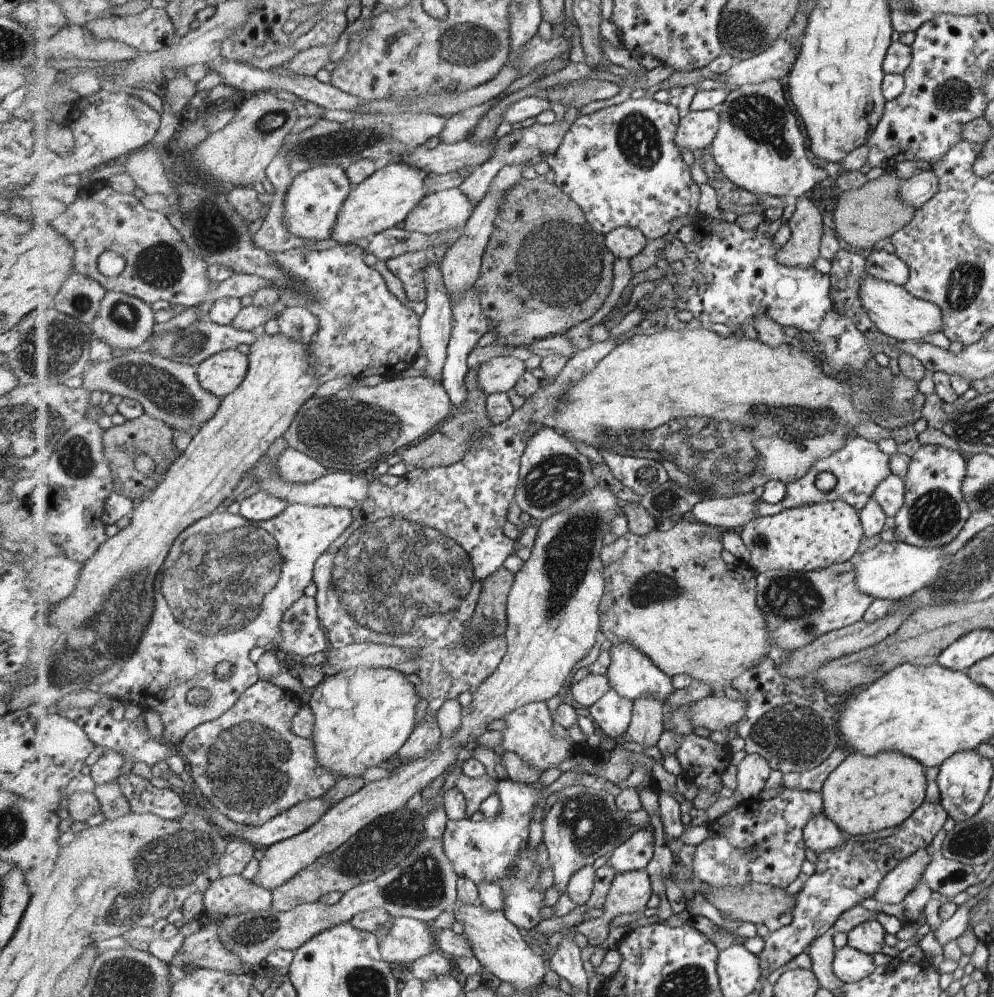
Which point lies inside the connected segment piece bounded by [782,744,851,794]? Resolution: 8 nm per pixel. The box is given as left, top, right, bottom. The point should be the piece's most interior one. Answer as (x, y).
(813, 780)

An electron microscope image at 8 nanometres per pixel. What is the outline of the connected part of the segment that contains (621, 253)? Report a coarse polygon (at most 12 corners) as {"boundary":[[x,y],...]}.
{"boundary":[[619,227],[606,234],[618,258],[633,258],[647,246],[640,228]]}

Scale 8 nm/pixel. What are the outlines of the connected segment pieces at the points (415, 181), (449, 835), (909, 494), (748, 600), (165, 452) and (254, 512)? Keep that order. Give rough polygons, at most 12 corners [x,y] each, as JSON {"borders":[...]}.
{"borders":[[[381,164],[354,187],[331,240],[348,245],[405,222],[434,174]],[[499,781],[497,818],[448,820],[461,878],[497,883],[529,846],[541,789]],[[961,452],[910,456],[894,540],[940,548],[963,528]],[[690,517],[605,545],[602,634],[721,684],[773,644]],[[147,413],[104,435],[113,488],[152,493],[182,455]],[[259,489],[239,505],[241,517],[265,522],[289,504]]]}

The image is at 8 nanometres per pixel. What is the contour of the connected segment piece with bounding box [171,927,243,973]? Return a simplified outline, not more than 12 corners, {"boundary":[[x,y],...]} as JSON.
{"boundary":[[215,928],[183,938],[171,964],[242,972],[241,960]]}

